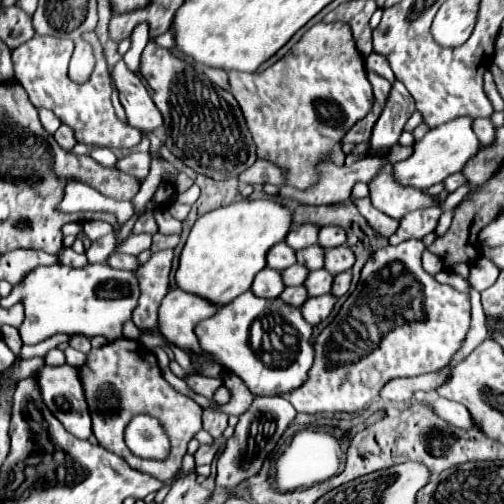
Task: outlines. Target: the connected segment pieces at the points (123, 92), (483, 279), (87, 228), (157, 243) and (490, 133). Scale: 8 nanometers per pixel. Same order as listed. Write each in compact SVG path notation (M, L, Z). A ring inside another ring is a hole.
M123 60L117 62L117 66L113 68L113 80L119 90L119 100L125 108L125 114L131 126L145 132L153 132L159 126L163 126L161 112L153 104L149 90L141 82L141 78L127 68Z
M477 260L471 266L471 272L469 272L469 284L477 292L483 292L489 286L493 286L493 282L497 280L497 276L499 276L499 268L493 262L489 262L489 260Z
M85 222L83 230L81 230L81 234L85 234L91 242L95 242L95 240L99 240L111 232L113 232L113 228L107 222Z
M157 232L157 234L153 236L151 252L159 252L159 250L163 250L163 248L175 248L177 244L179 244L179 234L171 234L171 236L167 236L167 234Z
M475 118L475 120L473 120L473 130L475 130L477 138L479 138L483 144L491 142L491 138L495 136L495 126L491 124L489 118Z

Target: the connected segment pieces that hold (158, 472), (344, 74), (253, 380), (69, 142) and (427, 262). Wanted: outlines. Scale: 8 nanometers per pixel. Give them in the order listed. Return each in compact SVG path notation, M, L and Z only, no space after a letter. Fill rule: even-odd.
M117 338L107 342L101 348L93 348L87 354L87 362L79 366L79 378L83 382L85 400L89 406L89 414L93 420L93 434L99 444L121 458L133 458L133 468L145 474L155 476L161 482L167 482L175 476L181 466L181 458L187 452L187 444L195 432L201 430L201 406L187 398L185 394L177 392L161 374L155 354L143 346L139 340L131 338ZM139 414L155 416L169 436L171 450L167 460L145 460L135 454L125 444L125 428L131 418Z
M319 22L309 28L301 40L273 66L255 74L229 74L231 94L241 106L247 128L257 146L257 158L271 162L279 170L283 170L285 186L293 186L299 190L307 190L315 186L321 178L317 166L323 162L331 162L335 166L345 164L343 138L359 122L373 106L373 88L367 80L365 60L355 46L351 28L343 22L325 24Z
M265 268L255 276L251 290L243 292L239 298L235 298L233 302L229 302L223 308L219 308L211 318L205 318L195 326L195 334L199 338L201 350L205 354L209 354L209 358L213 358L221 368L237 374L255 396L281 396L281 394L297 390L299 386L303 386L307 382L307 374L313 366L313 358L315 358L315 350L311 344L313 328L303 320L299 308L287 306L285 302L281 302L277 298L283 292L283 288L285 286L281 282L281 274L277 270ZM267 298L277 298L277 300L267 300ZM283 318L293 318L293 324L289 320L285 322ZM255 320L267 320L269 334L273 332L273 334L295 336L295 342L291 340L289 360L283 358L283 352L281 354L275 352L275 360L273 360L271 352L269 352L267 360L259 358L259 354L249 344L249 330Z
M61 126L55 134L55 140L57 144L63 148L63 150L71 150L77 142L75 142L75 136L73 136L73 130L69 130L69 126Z
M426 249L422 254L422 266L433 276L443 270L442 259L433 254L433 252L430 252L428 249Z

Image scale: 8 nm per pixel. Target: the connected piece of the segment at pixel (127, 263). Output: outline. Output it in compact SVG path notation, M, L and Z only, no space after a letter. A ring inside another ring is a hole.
M111 254L107 264L111 264L111 268L119 268L119 270L137 270L139 268L139 260L137 256L129 256L129 254Z

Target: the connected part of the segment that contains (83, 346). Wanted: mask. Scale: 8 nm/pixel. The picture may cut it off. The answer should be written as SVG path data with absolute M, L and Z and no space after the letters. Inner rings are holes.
M71 334L71 336L69 336L69 346L75 348L75 350L79 350L79 352L85 352L85 354L91 350L89 338L83 336L83 334Z

